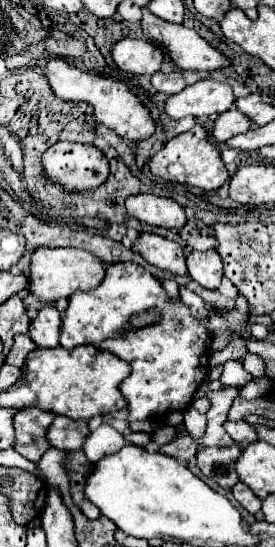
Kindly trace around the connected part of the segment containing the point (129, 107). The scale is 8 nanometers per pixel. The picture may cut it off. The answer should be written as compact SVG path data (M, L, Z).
M51 58L45 66L45 76L51 90L59 98L71 100L71 102L89 102L95 108L97 122L111 128L117 136L127 138L131 142L141 142L141 140L147 140L155 132L155 120L151 118L149 110L121 80L113 80L113 78L105 78L93 72L79 70L63 58Z

